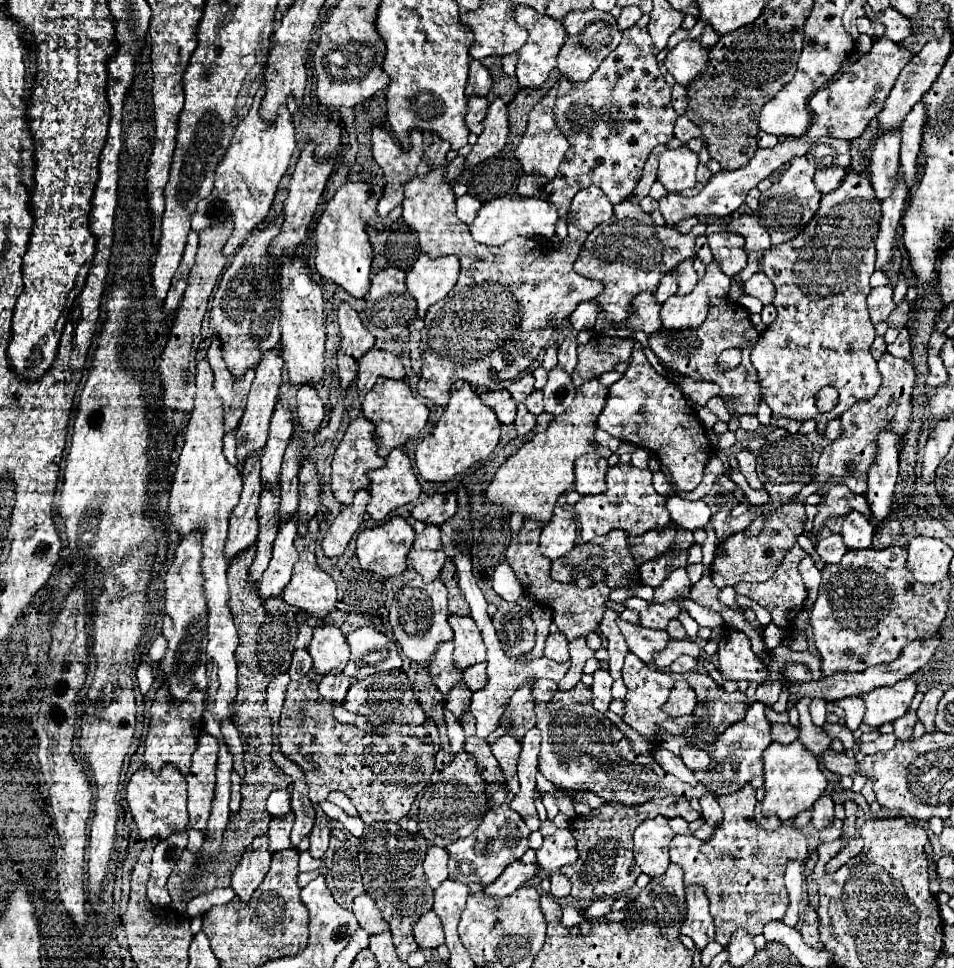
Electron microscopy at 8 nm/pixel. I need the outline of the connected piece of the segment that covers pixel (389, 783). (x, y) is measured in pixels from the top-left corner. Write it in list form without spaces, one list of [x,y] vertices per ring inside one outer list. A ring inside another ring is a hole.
[[[302,677],[300,681],[290,681],[286,691],[286,701],[280,717],[280,749],[282,753],[296,761],[300,769],[304,769],[306,783],[310,787],[310,801],[322,803],[330,791],[342,791],[348,795],[348,799],[358,809],[360,819],[366,825],[372,823],[398,823],[402,817],[408,815],[416,795],[428,785],[432,771],[434,771],[434,747],[428,743],[426,737],[412,737],[412,735],[400,735],[400,733],[366,733],[354,725],[338,723],[332,715],[336,701],[324,699],[318,693],[318,683],[312,677]]]

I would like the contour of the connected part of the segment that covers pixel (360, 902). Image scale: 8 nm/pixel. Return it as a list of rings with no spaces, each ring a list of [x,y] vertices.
[[[366,893],[358,895],[358,897],[354,899],[352,911],[354,911],[354,915],[356,915],[358,921],[360,921],[360,927],[362,927],[368,935],[376,935],[376,933],[388,931],[388,923],[382,919],[380,909],[376,907],[376,903],[372,901],[370,895],[366,895]]]

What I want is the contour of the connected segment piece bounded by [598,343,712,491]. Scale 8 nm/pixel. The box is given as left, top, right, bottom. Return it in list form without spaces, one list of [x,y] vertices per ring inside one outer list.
[[[634,345],[630,367],[618,383],[610,387],[604,411],[598,417],[598,429],[666,459],[666,467],[674,479],[674,485],[682,491],[694,491],[702,481],[704,467],[710,457],[710,441],[700,425],[698,415],[688,407],[682,391],[664,379],[648,363],[640,345]]]

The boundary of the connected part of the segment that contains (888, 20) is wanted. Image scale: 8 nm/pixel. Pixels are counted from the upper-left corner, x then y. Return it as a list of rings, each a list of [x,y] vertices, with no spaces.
[[[866,5],[866,17],[874,19],[874,21],[880,21],[885,25],[885,37],[892,39],[894,43],[900,43],[904,39],[908,39],[912,33],[914,33],[914,25],[912,21],[908,21],[908,17],[904,19],[900,13],[896,13],[896,9],[888,7],[884,9],[882,13],[876,13],[870,9],[870,5]]]

